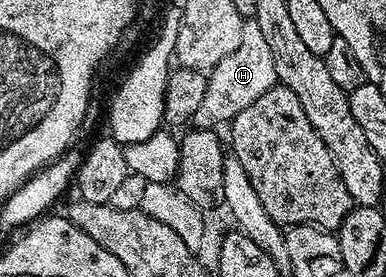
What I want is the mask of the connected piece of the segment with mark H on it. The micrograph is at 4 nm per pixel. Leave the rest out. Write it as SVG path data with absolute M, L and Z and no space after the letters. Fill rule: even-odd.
M246 20L243 24L243 37L235 52L223 56L219 64L215 64L207 74L207 92L203 96L203 104L195 108L191 119L192 125L197 128L217 128L220 122L232 123L243 108L259 100L263 92L267 92L272 86L278 85L275 72L275 56L271 56L271 47L267 39L263 37L263 31L259 24L252 20Z

